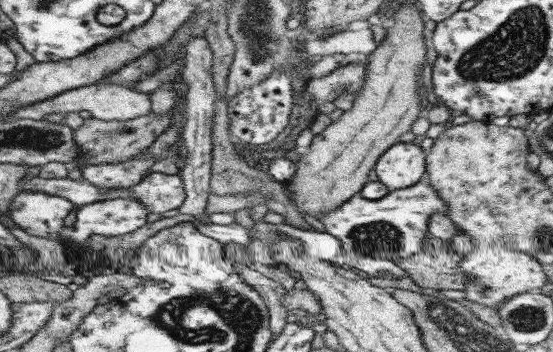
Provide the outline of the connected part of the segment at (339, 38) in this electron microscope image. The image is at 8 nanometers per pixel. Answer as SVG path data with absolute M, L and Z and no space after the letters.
M369 27L357 31L341 31L323 39L313 38L311 31L307 29L303 31L303 37L302 46L305 46L305 53L310 57L342 53L353 59L366 58L377 49L375 35Z

